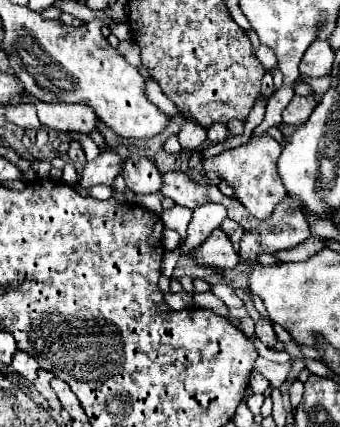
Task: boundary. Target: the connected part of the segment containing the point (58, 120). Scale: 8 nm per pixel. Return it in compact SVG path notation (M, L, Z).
M23 97L25 103L37 105L37 115L43 125L49 125L57 131L79 131L79 133L97 133L97 115L87 105L69 105L69 103L43 103L35 97Z

